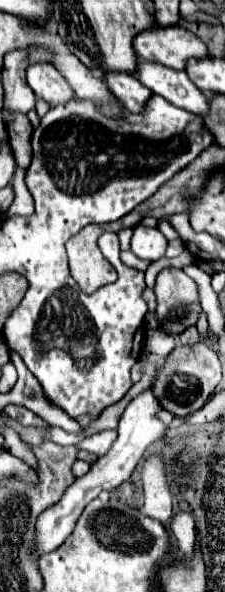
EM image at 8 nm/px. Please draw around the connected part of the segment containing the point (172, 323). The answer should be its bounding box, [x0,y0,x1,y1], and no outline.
[156,269,200,335]

